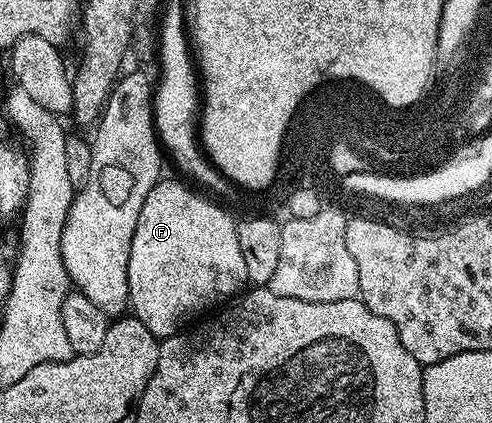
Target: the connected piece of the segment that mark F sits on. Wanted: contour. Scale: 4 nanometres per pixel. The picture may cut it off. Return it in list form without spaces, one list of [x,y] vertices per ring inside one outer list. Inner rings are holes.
[[[168,178],[158,182],[139,210],[135,234],[129,243],[129,261],[125,271],[129,283],[128,307],[132,315],[137,316],[139,322],[143,322],[143,326],[147,326],[147,330],[158,338],[177,335],[190,322],[196,321],[200,312],[208,313],[212,304],[220,305],[236,297],[247,284],[247,265],[243,262],[243,253],[239,251],[237,220],[229,217],[220,203],[212,204],[196,196],[192,192],[194,189],[189,188]]]

